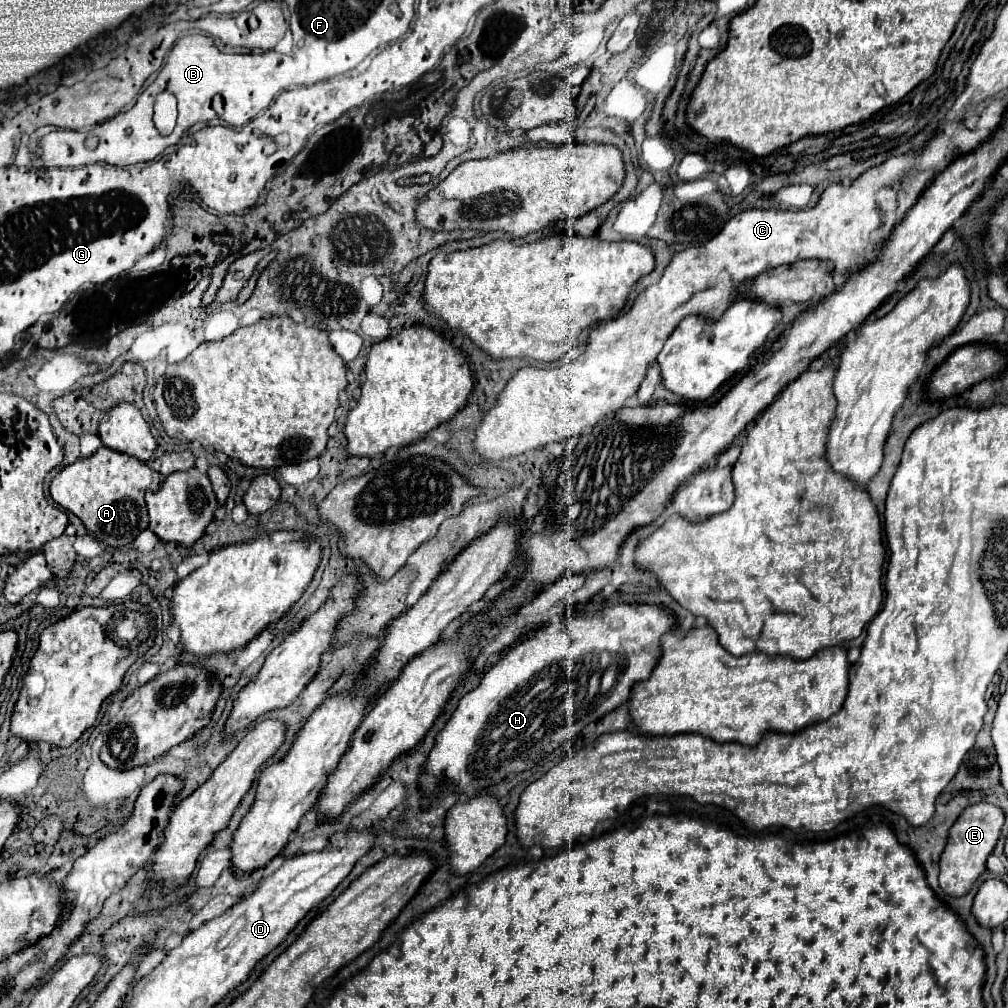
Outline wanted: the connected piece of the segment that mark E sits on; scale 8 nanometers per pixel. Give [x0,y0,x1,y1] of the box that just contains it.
[938,802,1004,896]

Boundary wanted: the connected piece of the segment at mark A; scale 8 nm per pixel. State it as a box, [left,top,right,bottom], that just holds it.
[50,446,160,548]

